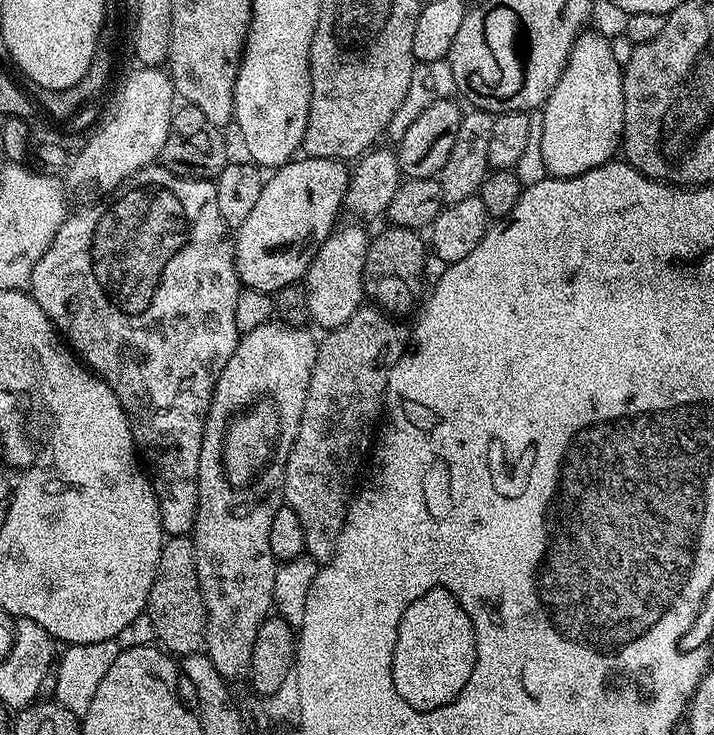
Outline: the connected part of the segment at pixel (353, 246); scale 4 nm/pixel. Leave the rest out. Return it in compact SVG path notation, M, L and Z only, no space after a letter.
M358 225L349 228L337 227L331 236L322 242L318 254L308 267L308 274L302 283L308 292L308 314L311 323L323 330L342 326L365 303L364 267L370 243L370 232Z

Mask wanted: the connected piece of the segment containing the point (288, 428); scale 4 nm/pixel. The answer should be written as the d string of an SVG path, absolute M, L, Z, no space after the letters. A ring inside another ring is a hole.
M269 322L258 326L258 330L243 333L240 341L236 344L230 362L226 362L226 366L218 378L216 389L212 395L212 405L206 418L204 437L202 438L202 454L198 466L198 510L190 535L194 546L194 562L198 570L198 586L202 590L202 602L208 611L206 630L204 631L204 648L210 662L214 662L218 674L222 674L224 679L229 682L235 681L235 676L247 677L249 675L252 666L252 655L254 654L254 638L258 638L258 630L262 626L262 622L268 619L274 608L272 595L274 594L274 574L278 567L278 561L276 555L270 550L270 526L274 522L274 516L278 514L278 510L285 503L284 471L286 470L288 455L294 446L294 438L298 438L298 426L302 422L302 406L306 406L310 374L316 361L318 340L317 337L312 337L307 332L308 330L304 326Z

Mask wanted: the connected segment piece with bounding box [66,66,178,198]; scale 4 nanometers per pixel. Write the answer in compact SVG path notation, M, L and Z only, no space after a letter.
M136 66L116 96L112 117L85 142L77 156L75 153L66 172L67 187L92 196L88 198L103 198L126 183L135 172L148 167L159 157L166 142L177 100L172 78L163 67Z

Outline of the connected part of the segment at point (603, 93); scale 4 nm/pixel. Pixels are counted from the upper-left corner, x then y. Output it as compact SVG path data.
M588 32L575 37L568 65L564 67L562 78L548 95L538 119L542 122L542 162L549 177L563 178L586 174L598 166L609 163L617 155L624 139L624 74L622 66L614 58L611 39L606 35Z

